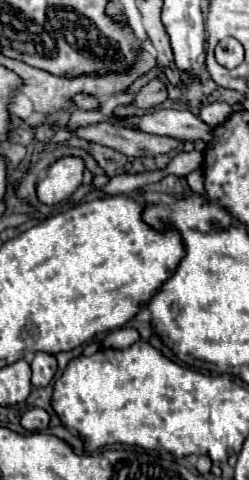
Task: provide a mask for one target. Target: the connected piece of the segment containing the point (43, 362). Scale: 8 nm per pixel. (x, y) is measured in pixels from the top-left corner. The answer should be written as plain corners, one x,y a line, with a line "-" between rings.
36,352
30,362
30,368
32,368
32,386
36,386
36,388
48,386
58,368
56,356
50,356
46,352

